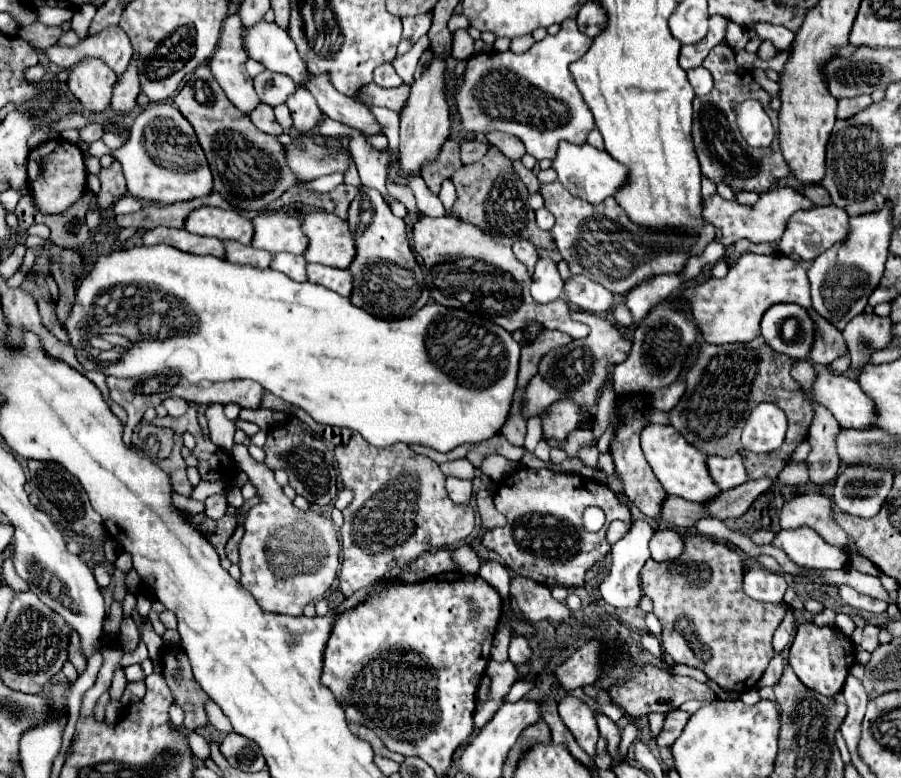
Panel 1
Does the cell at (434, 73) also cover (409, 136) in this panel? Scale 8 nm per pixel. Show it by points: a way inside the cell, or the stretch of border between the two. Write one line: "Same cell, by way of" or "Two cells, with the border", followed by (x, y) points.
Same cell, by way of (420, 105)

